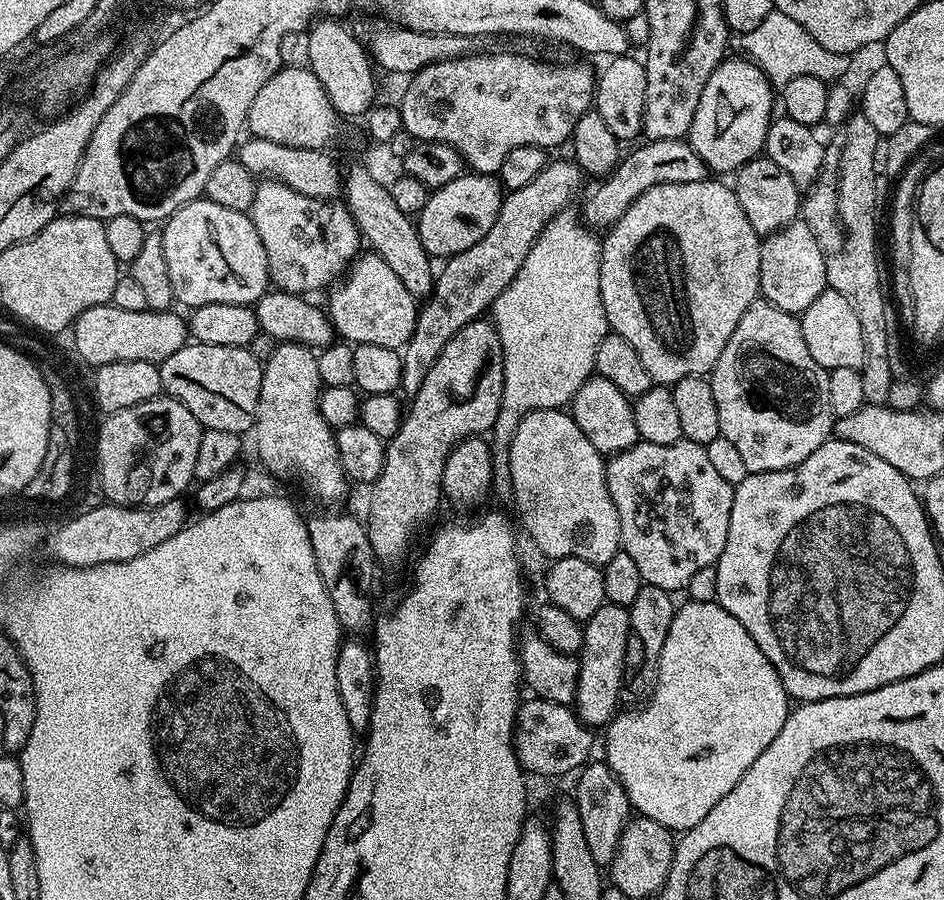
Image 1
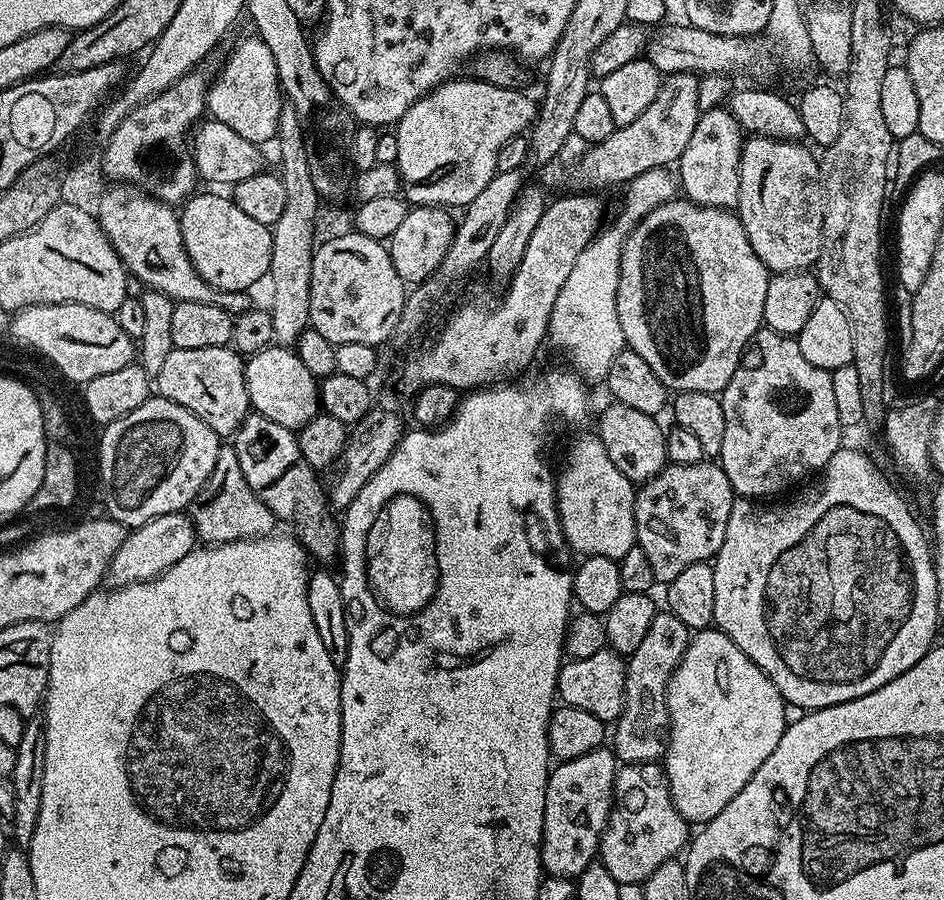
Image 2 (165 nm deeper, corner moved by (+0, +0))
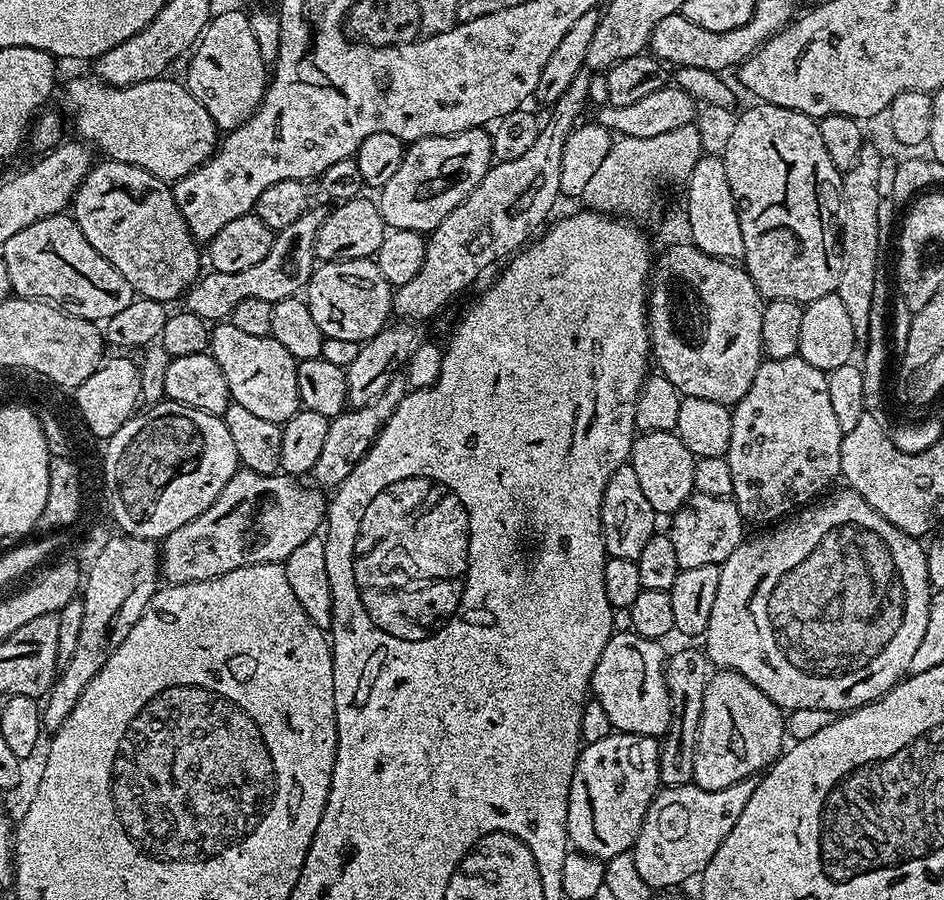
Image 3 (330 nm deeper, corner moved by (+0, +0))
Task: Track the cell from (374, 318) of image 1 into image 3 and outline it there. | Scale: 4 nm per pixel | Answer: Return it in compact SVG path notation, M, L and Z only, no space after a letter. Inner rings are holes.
M375 259L325 260L317 263L308 280L306 303L324 337L363 342L389 323L393 295L394 286L386 282L386 274L378 270Z

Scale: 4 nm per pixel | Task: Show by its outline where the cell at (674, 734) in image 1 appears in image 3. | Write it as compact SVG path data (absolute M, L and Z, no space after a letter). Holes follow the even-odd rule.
M713 671L702 698L702 722L694 754L692 783L702 790L722 790L734 786L734 782L755 777L781 755L784 740L786 716L776 703L766 698L754 682L742 678L742 674Z

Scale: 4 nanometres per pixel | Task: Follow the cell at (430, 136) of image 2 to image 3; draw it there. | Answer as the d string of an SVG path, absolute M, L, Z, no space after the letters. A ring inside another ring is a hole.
M471 128L449 136L427 136L411 141L404 149L402 166L398 166L398 170L390 177L390 182L386 182L386 186L378 192L380 213L385 225L389 229L432 233L440 225L442 218L446 218L450 210L457 208L471 194L474 186L478 186L478 182L482 182L493 163L492 137L484 128Z

